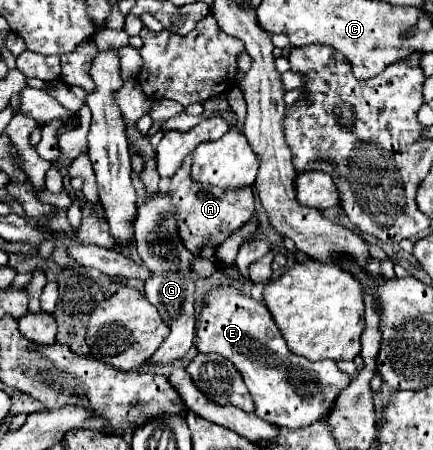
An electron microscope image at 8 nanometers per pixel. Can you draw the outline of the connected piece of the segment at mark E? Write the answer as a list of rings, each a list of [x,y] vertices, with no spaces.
[[[235,285],[213,287],[205,293],[203,307],[197,315],[195,345],[199,353],[219,353],[229,359],[243,375],[255,401],[255,413],[267,423],[289,429],[307,427],[321,419],[351,383],[351,377],[339,371],[331,359],[311,363],[309,359],[293,355],[267,307]]]

